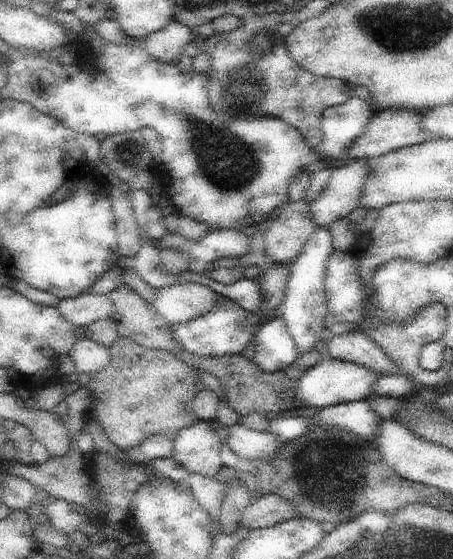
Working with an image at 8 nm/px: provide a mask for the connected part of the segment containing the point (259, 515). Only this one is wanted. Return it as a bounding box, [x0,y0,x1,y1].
[240,495,302,529]

